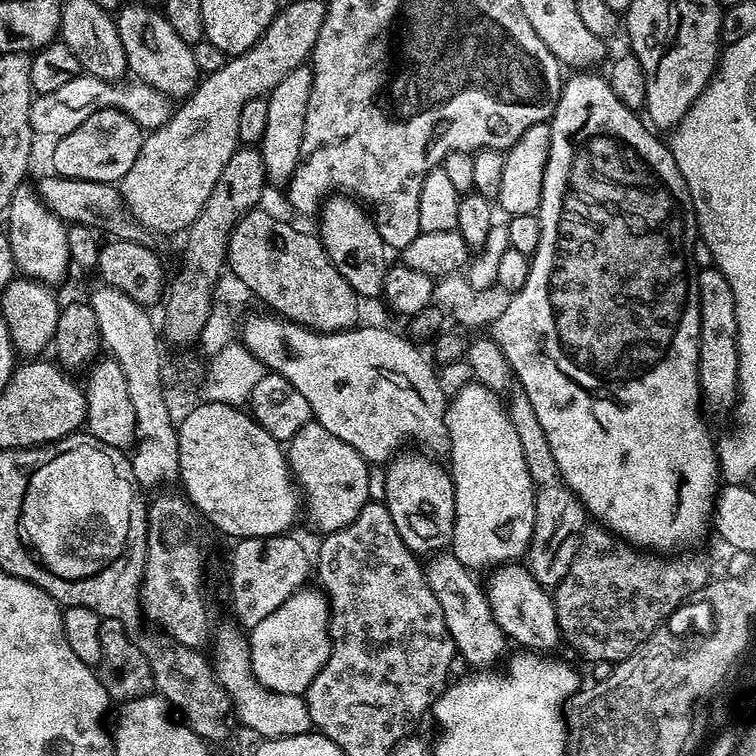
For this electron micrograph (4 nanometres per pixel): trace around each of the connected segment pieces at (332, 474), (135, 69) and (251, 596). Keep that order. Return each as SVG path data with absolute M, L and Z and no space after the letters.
M309 422L294 434L292 440L287 441L286 455L288 469L296 482L296 487L302 497L302 508L308 512L308 524L319 534L337 532L354 518L370 503L368 496L368 461L354 450L354 446L346 446L342 438L334 438L326 426Z
M125 3L124 7L115 13L118 35L122 38L125 50L128 72L139 83L148 84L169 98L187 98L195 90L201 79L201 72L194 62L192 45L182 42L178 34L166 22L163 11L147 8L144 4Z
M285 534L283 536L267 536L266 538L246 538L245 540L237 539L236 544L232 548L232 565L228 568L228 592L232 595L232 608L236 611L236 620L241 629L250 630L254 626L258 626L258 622L262 622L262 618L266 618L269 614L274 614L274 610L278 610L278 606L282 606L282 602L286 602L288 598L296 593L299 588L305 587L309 583L308 572L310 576L310 552L303 548L298 541L295 540L295 535Z

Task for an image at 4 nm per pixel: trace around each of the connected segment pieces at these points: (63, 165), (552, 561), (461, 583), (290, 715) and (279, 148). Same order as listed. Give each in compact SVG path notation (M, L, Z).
M117 108L98 110L78 126L78 130L70 130L70 134L59 137L52 148L51 171L57 176L66 178L82 178L86 182L106 182L116 184L134 166L134 158L144 145L145 133L126 114Z
M519 386L511 389L511 396L512 401L507 401L506 411L510 422L514 422L514 430L518 430L518 439L522 441L522 455L526 457L526 470L530 470L530 482L534 486L534 534L531 536L531 545L526 553L526 564L532 577L540 585L555 588L569 572L570 562L573 561L573 554L579 544L579 536L587 525L588 515L584 509L584 503L576 497L574 490L570 490L570 486L566 486L558 470L558 462L554 462L554 454L550 451L550 441L546 439L546 433L542 430L542 425L538 423L538 414L534 414L534 406L530 406L530 398L526 398L524 389Z
M445 550L427 557L423 570L430 590L434 590L434 598L438 598L438 606L442 606L442 618L446 618L446 630L450 630L459 659L473 664L471 667L476 670L488 670L499 665L496 663L505 659L510 641L498 622L494 622L487 591L481 581L479 584L472 577L475 576L473 569L462 566L450 550Z
M220 628L217 632L215 629L214 639L210 644L210 663L216 672L216 681L230 698L235 719L240 719L250 731L257 732L264 740L290 738L294 734L313 731L310 710L303 695L278 694L266 690L258 682L258 678L254 678L247 635L239 629L233 629Z
M301 66L290 70L278 86L269 92L266 99L266 134L258 145L264 163L264 179L269 185L286 186L294 174L302 154L302 134L306 134L306 106L310 106L312 89L311 67Z

